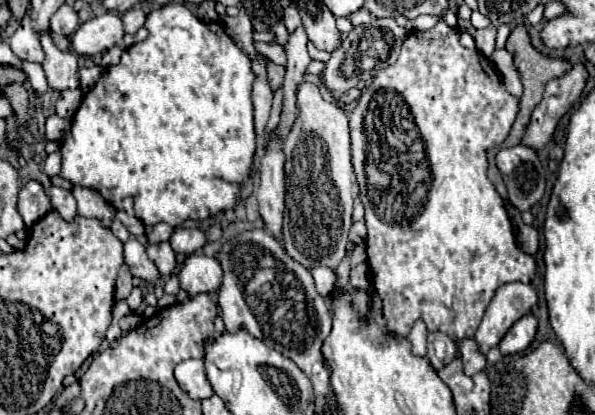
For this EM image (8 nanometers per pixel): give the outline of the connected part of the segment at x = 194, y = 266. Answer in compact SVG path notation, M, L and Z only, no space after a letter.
M204 253L190 255L182 269L178 271L180 287L190 295L196 297L200 293L216 293L222 287L222 267L214 257Z

